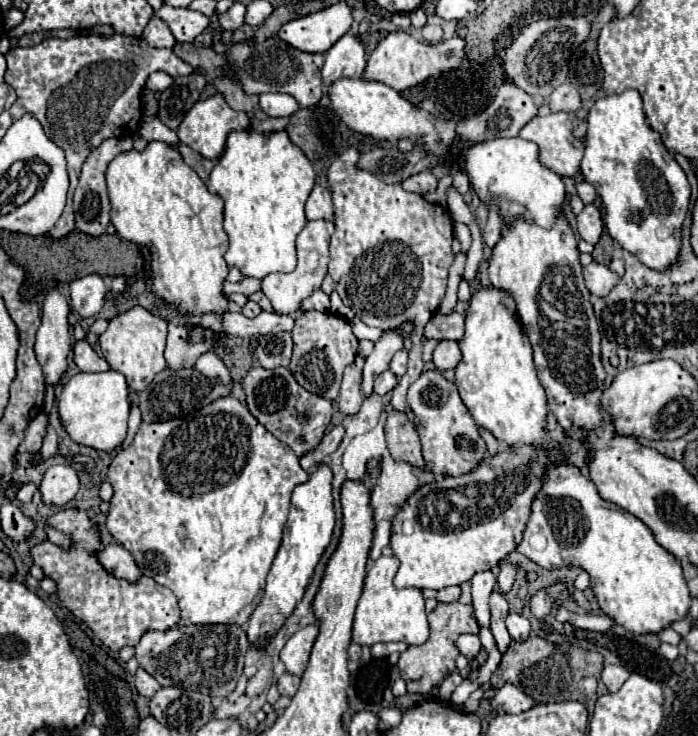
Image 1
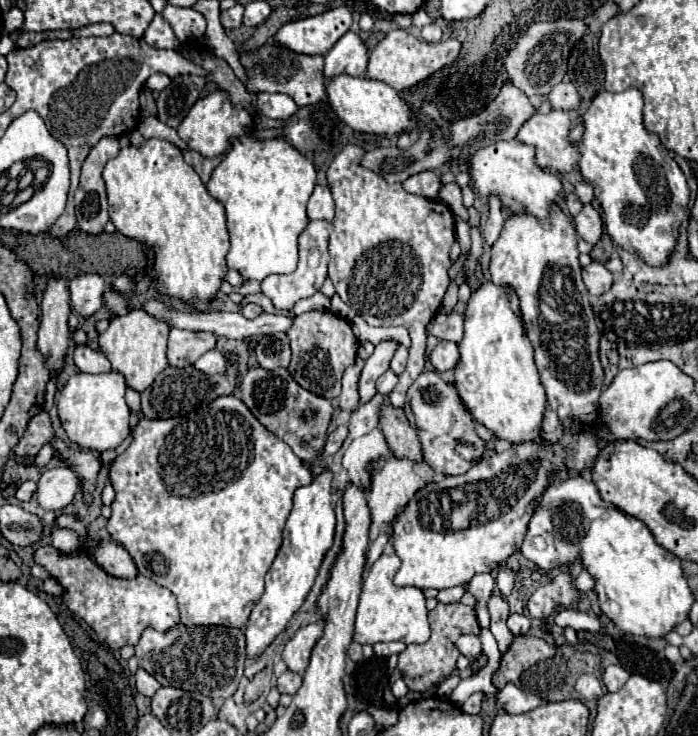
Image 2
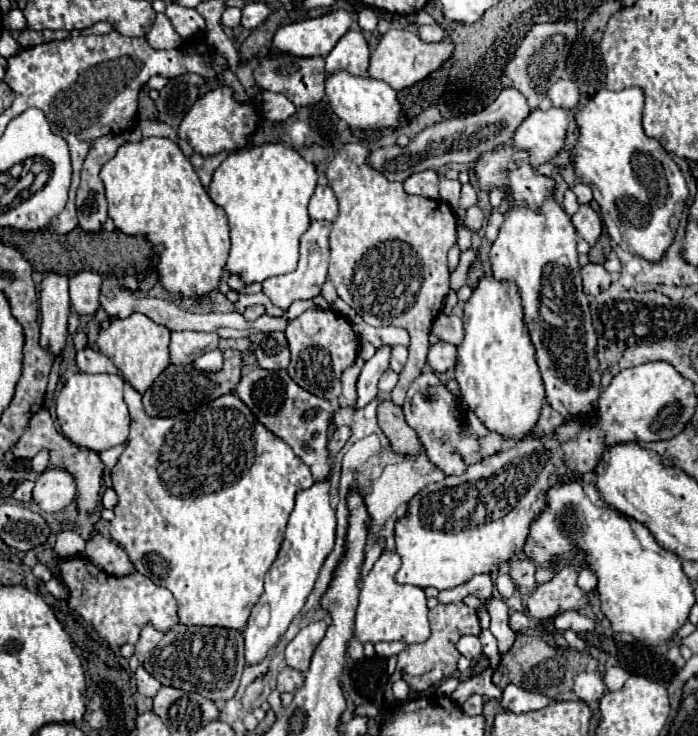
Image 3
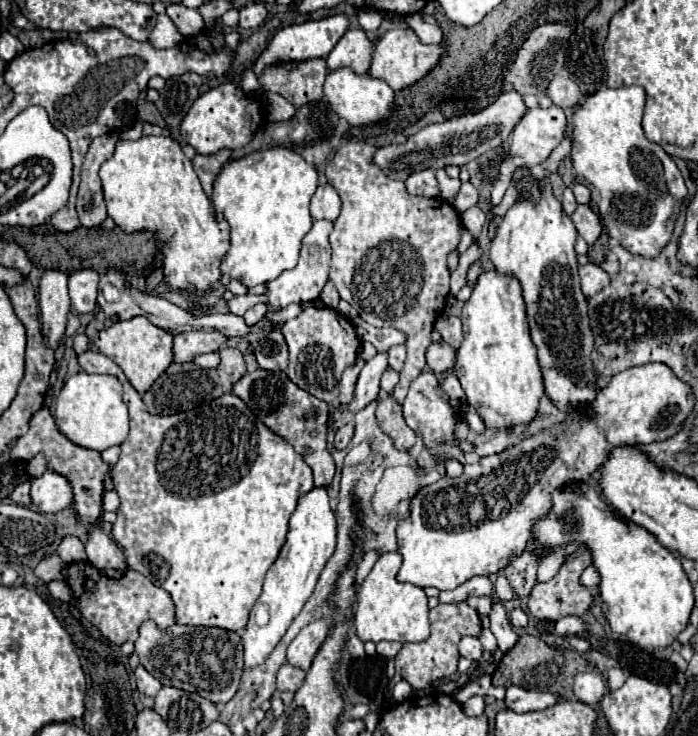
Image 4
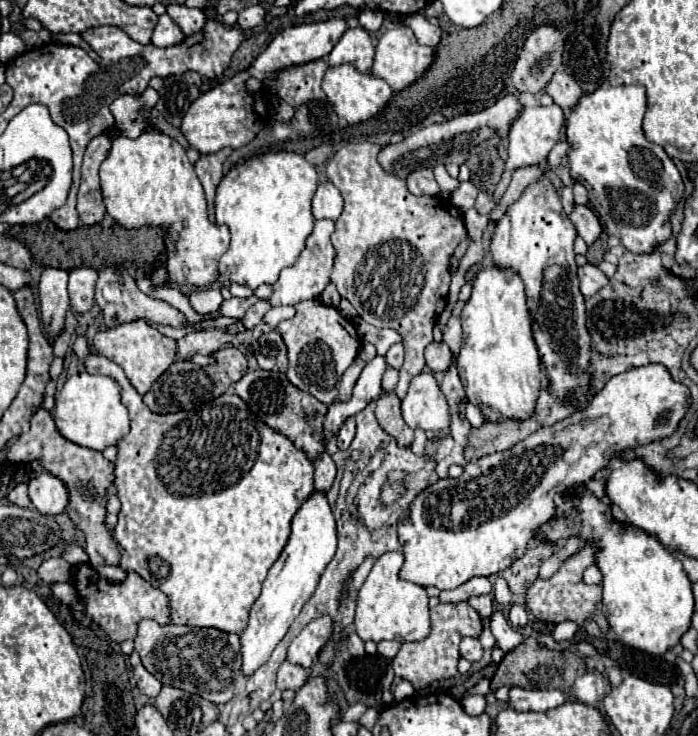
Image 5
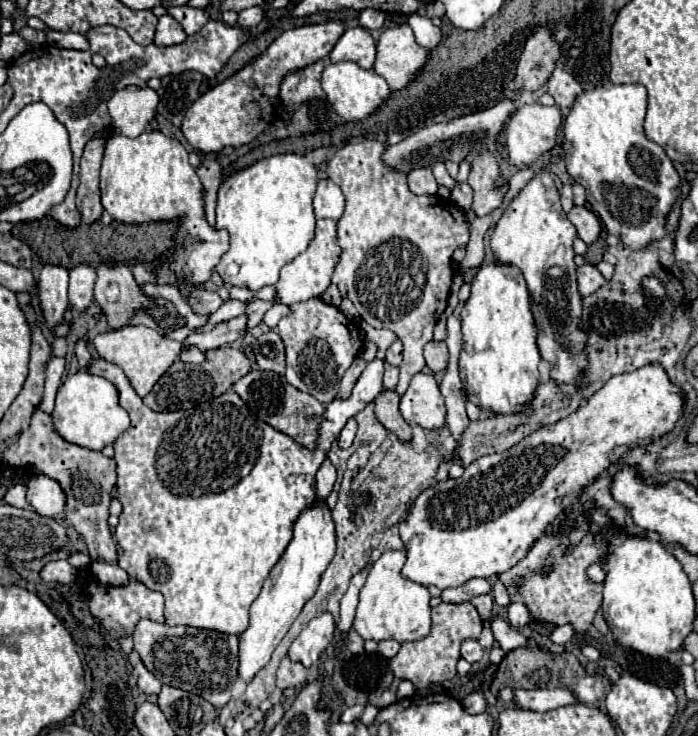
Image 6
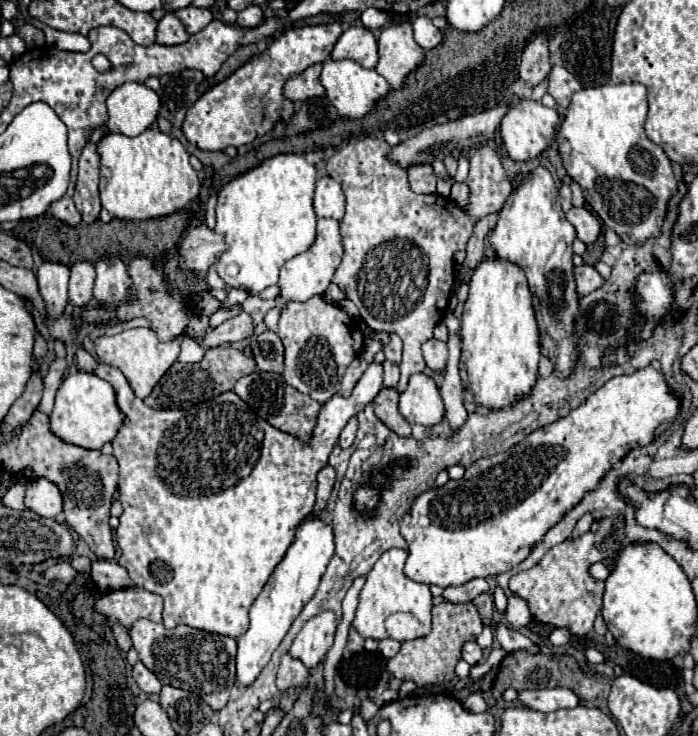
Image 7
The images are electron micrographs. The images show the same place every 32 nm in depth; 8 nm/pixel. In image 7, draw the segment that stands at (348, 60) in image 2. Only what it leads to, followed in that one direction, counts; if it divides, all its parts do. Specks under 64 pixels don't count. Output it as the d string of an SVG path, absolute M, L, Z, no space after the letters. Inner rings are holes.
M364 26L348 28L332 50L332 60L356 60L364 68L374 68L378 62L378 44L370 30Z

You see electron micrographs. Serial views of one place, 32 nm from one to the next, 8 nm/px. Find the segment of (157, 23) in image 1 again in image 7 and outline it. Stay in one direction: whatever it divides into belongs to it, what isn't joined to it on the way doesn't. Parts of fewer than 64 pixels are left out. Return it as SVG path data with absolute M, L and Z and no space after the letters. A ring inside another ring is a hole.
M168 12L156 28L156 44L164 44L164 46L174 46L174 44L182 44L188 40L188 32L184 28L184 24L172 14Z

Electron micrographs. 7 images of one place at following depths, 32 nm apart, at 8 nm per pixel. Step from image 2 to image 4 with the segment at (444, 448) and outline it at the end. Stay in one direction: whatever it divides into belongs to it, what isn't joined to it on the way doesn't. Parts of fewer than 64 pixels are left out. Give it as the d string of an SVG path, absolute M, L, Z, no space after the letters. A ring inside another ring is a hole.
M422 372L412 384L410 384L410 390L408 390L408 396L402 404L404 408L404 418L406 418L406 424L422 436L424 440L424 446L430 450L430 454L434 456L436 462L442 462L446 466L446 476L460 476L464 466L458 462L458 460L450 460L448 456L442 456L440 454L440 444L442 442L452 442L452 444L458 444L462 448L464 454L472 452L476 446L470 442L470 440L464 440L464 442L458 442L456 436L454 436L454 426L456 426L456 412L454 408L450 406L450 396L442 390L438 378L432 374L432 372Z

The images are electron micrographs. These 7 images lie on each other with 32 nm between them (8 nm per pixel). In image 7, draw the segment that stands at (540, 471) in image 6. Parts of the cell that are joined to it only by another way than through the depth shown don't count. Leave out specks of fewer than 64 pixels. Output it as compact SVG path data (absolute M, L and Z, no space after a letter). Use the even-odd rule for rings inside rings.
M646 366L632 374L614 376L568 416L534 430L506 452L476 460L460 480L448 480L444 486L420 494L400 522L400 534L408 544L404 574L420 584L448 588L462 586L472 578L488 578L512 570L588 490L598 486L612 464L620 462L632 448L648 446L666 432L678 418L678 412L680 398L668 386L660 368Z

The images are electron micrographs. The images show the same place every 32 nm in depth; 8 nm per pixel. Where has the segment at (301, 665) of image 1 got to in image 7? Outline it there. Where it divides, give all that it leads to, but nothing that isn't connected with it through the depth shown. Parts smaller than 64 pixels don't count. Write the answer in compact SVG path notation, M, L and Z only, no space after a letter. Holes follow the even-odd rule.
M330 610L320 612L318 616L314 616L304 624L294 644L290 646L290 656L304 662L306 668L318 666L318 662L326 656L326 652L334 644L336 626L338 626L338 620L334 612Z

